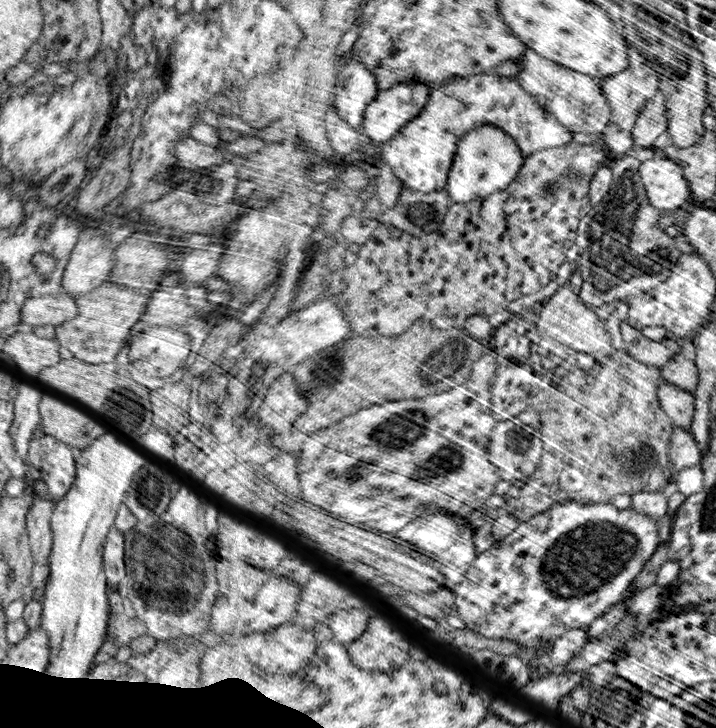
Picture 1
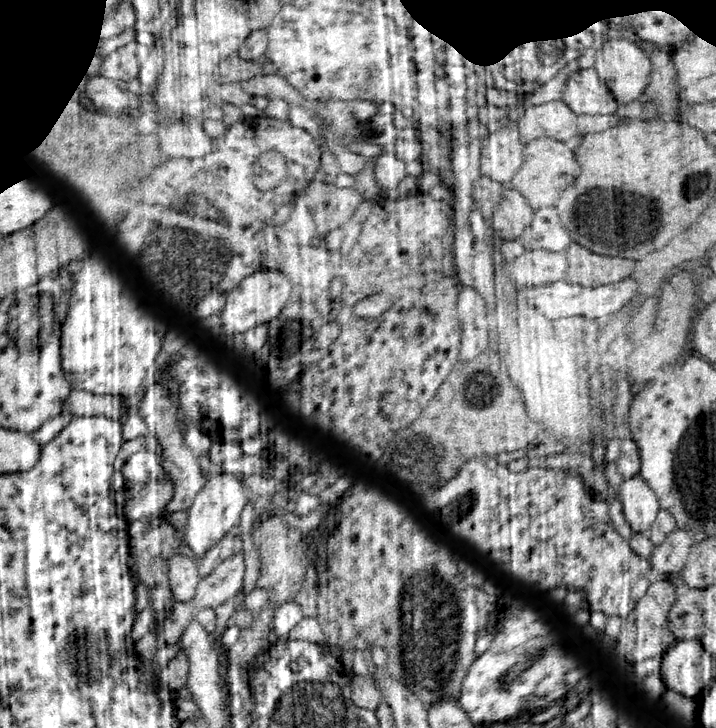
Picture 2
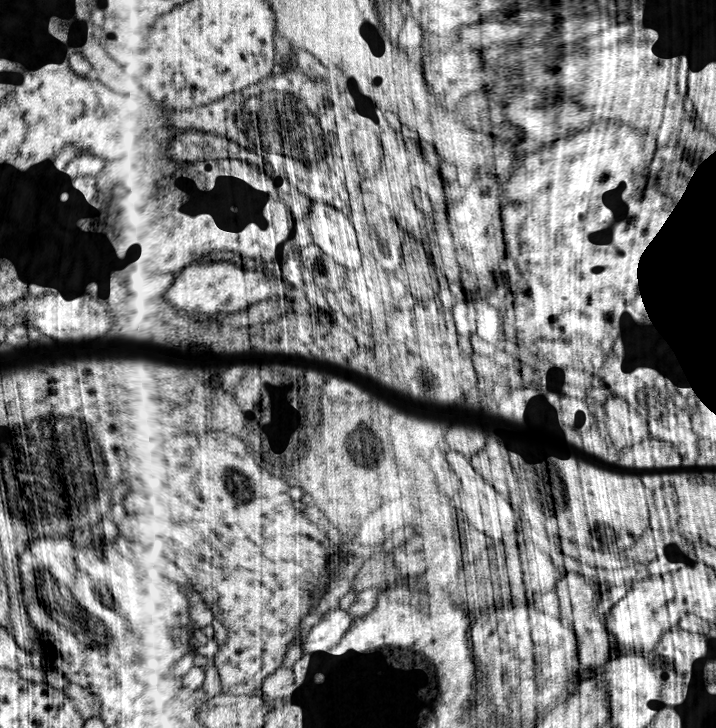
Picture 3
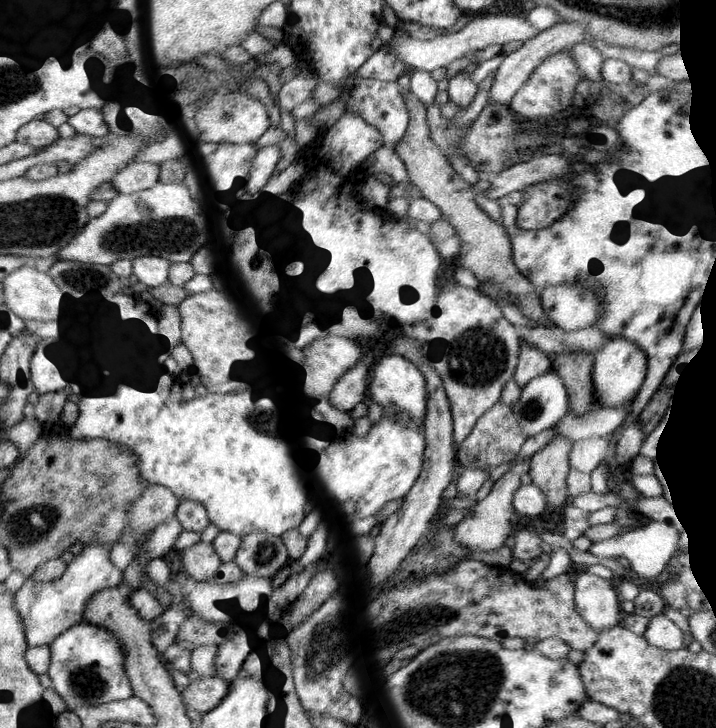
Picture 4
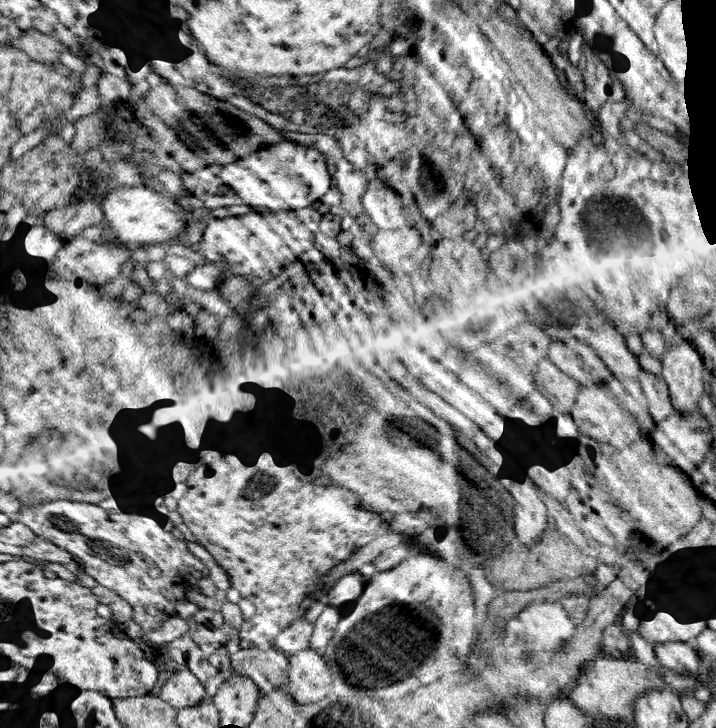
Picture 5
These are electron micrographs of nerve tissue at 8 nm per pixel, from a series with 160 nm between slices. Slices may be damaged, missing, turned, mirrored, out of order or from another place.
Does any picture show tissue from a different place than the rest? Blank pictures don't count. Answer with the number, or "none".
4

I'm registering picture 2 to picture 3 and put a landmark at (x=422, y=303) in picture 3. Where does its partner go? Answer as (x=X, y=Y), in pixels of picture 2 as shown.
(x=357, y=211)

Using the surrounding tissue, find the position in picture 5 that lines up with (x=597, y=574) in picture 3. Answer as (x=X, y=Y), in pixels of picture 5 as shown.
(x=617, y=579)

